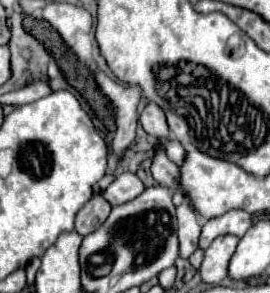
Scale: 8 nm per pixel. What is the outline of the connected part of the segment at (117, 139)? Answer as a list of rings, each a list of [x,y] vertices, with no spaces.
[[[97,72],[97,84],[103,90],[103,94],[111,100],[115,106],[115,120],[117,120],[117,130],[113,136],[111,152],[121,160],[123,152],[135,138],[135,126],[137,126],[137,104],[141,100],[141,92],[135,86],[119,84],[107,78],[103,72]]]

